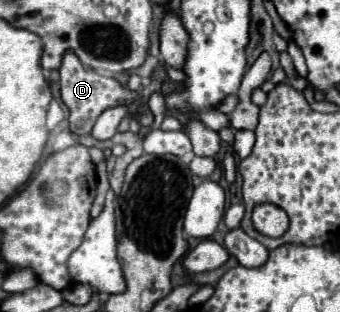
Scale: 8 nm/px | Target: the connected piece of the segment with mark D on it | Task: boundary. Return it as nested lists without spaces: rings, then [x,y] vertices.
[[[66,50],[64,52],[64,58],[62,58],[62,66],[60,66],[60,96],[62,96],[62,102],[68,106],[70,110],[70,130],[78,136],[86,136],[90,134],[96,118],[112,108],[112,106],[132,106],[140,96],[138,92],[130,90],[128,86],[122,86],[118,80],[114,78],[108,78],[108,76],[102,76],[98,74],[96,70],[92,68],[86,68],[80,58],[76,56],[74,50]]]

